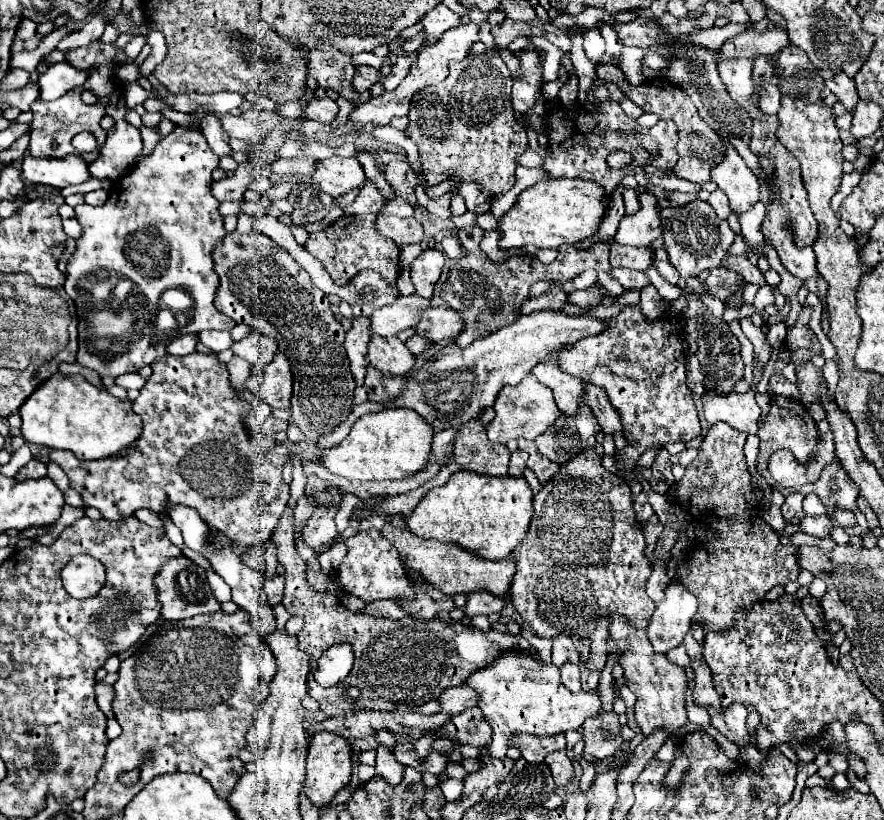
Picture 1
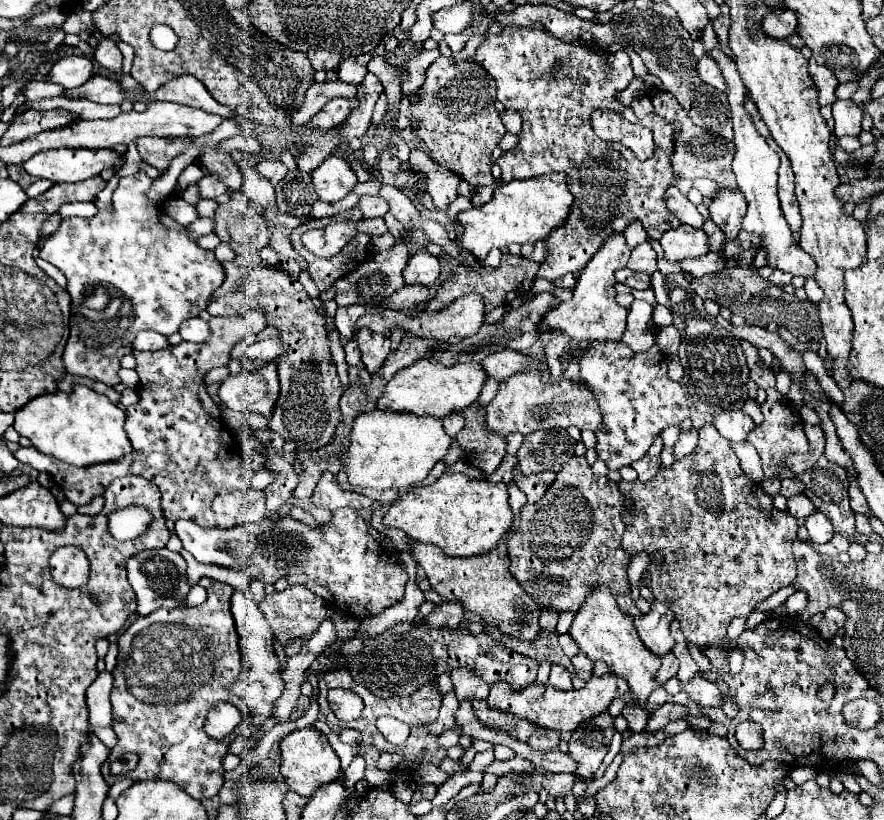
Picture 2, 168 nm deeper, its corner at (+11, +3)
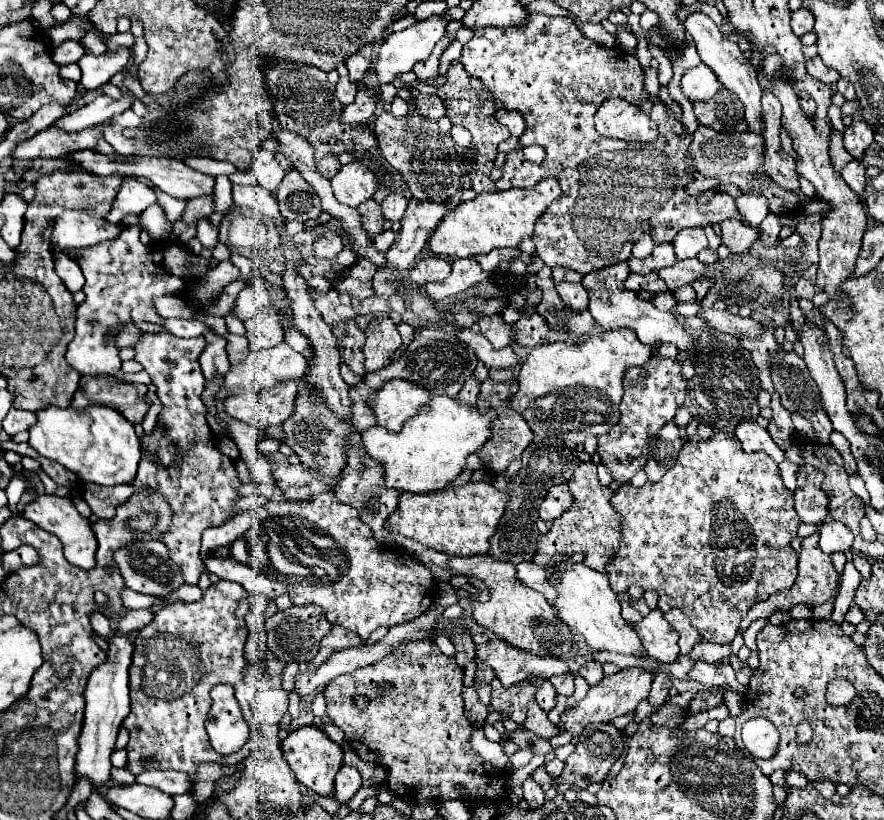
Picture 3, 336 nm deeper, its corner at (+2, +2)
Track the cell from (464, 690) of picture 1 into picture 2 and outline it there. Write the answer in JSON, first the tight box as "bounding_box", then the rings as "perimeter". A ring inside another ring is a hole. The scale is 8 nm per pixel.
{"bounding_box":[452,669,490,701],"perimeter":[[[468,669],[452,671],[452,679],[454,679],[454,693],[456,693],[458,701],[474,701],[474,699],[486,699],[488,697],[490,685],[480,681]]]}

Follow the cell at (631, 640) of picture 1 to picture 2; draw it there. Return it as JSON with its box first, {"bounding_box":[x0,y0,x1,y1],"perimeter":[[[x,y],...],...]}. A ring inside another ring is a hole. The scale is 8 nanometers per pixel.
{"bounding_box":[570,587,660,707],"perimeter":[[[600,587],[592,595],[588,595],[588,601],[580,607],[580,611],[576,613],[576,617],[572,621],[570,635],[576,639],[578,647],[592,661],[596,661],[596,659],[606,661],[610,665],[610,673],[626,679],[626,683],[630,685],[634,703],[638,707],[646,707],[646,699],[650,697],[650,693],[660,687],[656,683],[656,673],[660,669],[660,657],[656,657],[654,653],[648,653],[648,649],[644,649],[644,643],[640,641],[640,637],[634,629],[634,619],[618,609],[614,595],[606,587]]]}

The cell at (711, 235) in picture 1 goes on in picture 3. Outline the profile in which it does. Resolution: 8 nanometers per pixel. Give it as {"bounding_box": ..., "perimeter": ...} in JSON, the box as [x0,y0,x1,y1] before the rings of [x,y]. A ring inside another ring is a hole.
{"bounding_box":[673,228,707,258],"perimeter":[[[687,228],[677,234],[673,240],[677,258],[695,258],[701,250],[707,248],[707,238],[703,228]]]}

